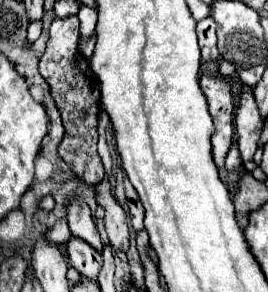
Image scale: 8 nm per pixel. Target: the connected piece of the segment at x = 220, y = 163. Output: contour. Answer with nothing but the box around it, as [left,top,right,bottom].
[201,73,233,181]

